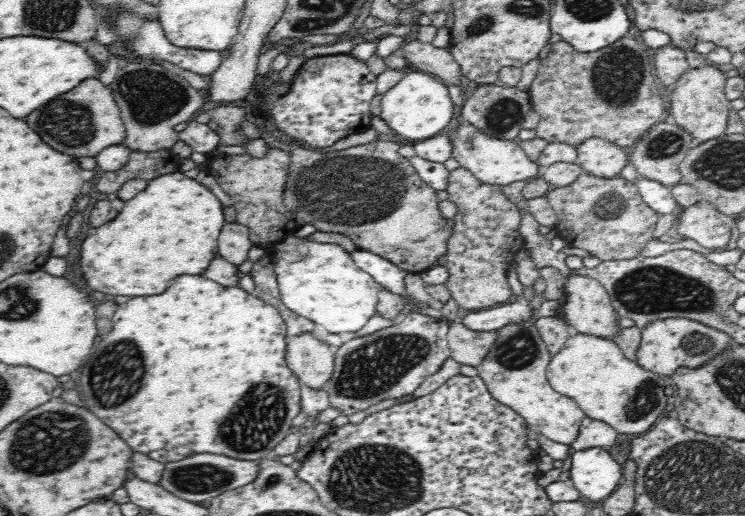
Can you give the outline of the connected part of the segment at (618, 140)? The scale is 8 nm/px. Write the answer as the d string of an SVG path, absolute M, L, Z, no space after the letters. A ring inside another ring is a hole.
M627 37L591 53L578 52L564 40L551 44L548 56L541 60L527 91L532 110L540 116L540 122L535 128L537 136L549 143L566 143L575 147L587 138L601 138L616 146L631 149L652 125L660 121L665 109L664 102L658 95L660 87L652 77L651 58L652 51L644 43L640 44L634 38ZM626 66L636 66L636 70L630 68L630 72L626 72Z

